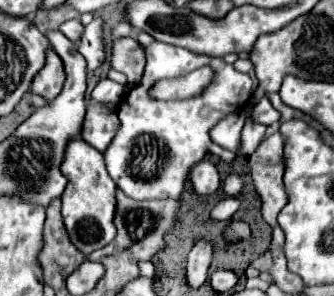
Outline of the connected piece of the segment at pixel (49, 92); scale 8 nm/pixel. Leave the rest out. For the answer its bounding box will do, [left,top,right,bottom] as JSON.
[32,50,64,102]

